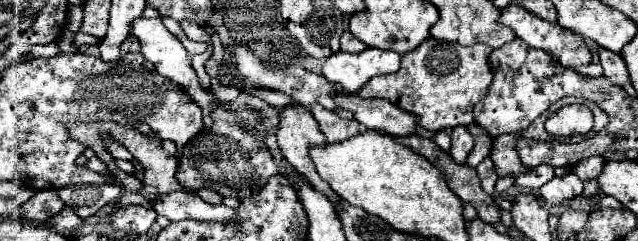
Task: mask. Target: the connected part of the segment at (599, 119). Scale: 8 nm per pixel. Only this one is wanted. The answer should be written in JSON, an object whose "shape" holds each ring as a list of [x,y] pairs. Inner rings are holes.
{"shape":[[[584,102],[590,110],[592,110],[592,114],[594,114],[594,126],[592,126],[592,130],[588,132],[588,134],[596,134],[596,132],[600,132],[606,124],[608,124],[608,116],[606,116],[606,112],[600,108],[600,106],[596,106],[596,104],[592,104],[592,102]]]}

